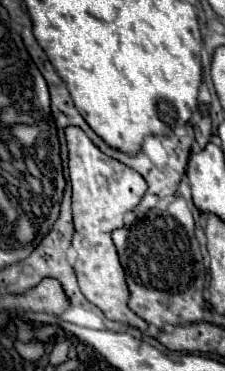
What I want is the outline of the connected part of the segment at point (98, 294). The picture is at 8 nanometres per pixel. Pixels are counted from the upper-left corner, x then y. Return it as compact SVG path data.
M69 125L65 129L67 151L69 151L69 177L73 187L73 247L77 251L77 261L73 265L79 279L83 295L97 305L107 319L129 323L141 331L147 329L147 323L139 319L129 307L129 289L125 285L125 273L117 257L115 243L111 239L113 229L123 227L123 217L127 211L135 209L147 191L145 177L127 167L125 163L105 155L83 129Z

